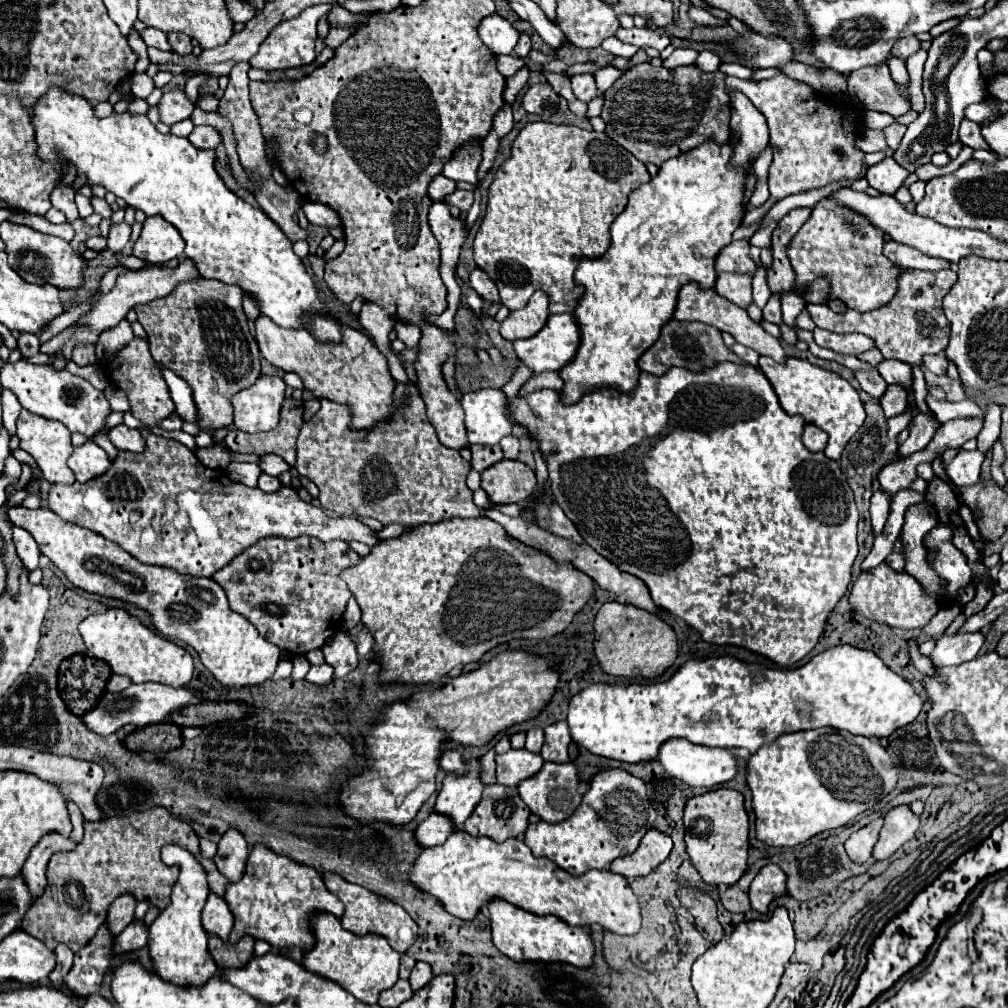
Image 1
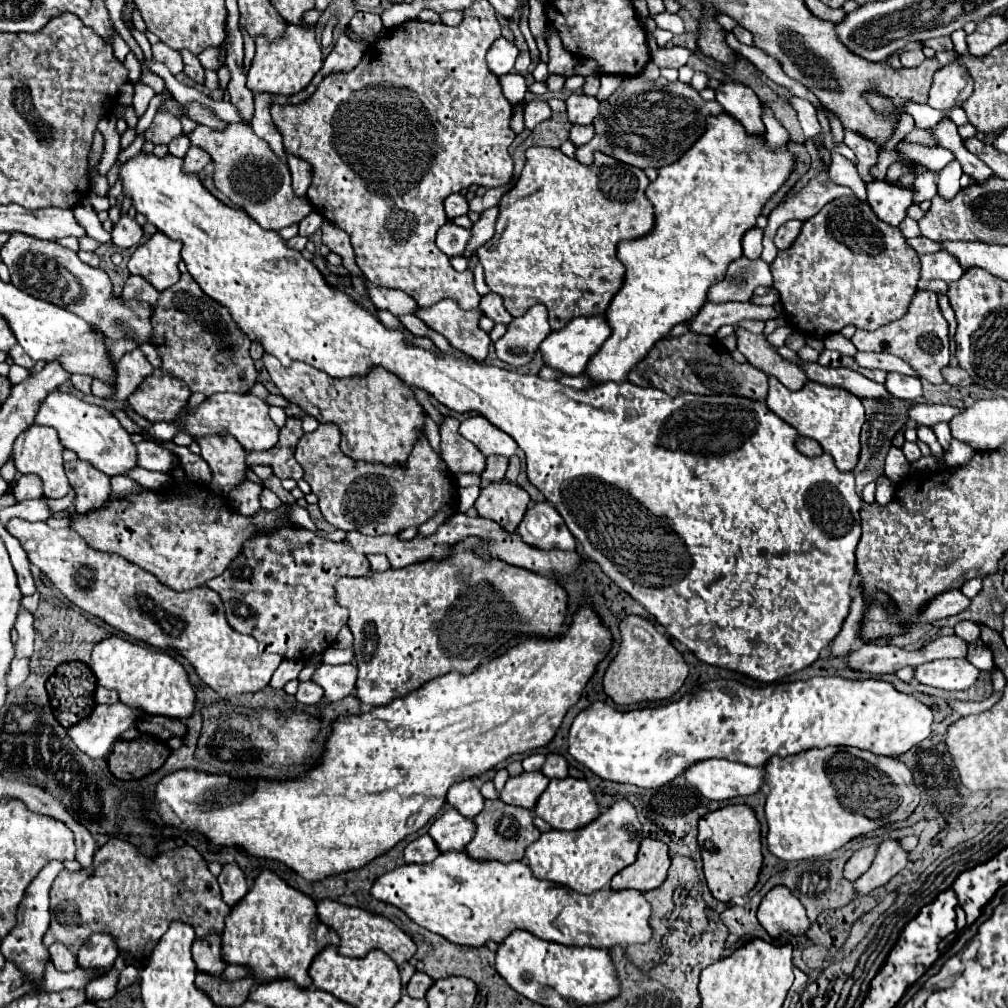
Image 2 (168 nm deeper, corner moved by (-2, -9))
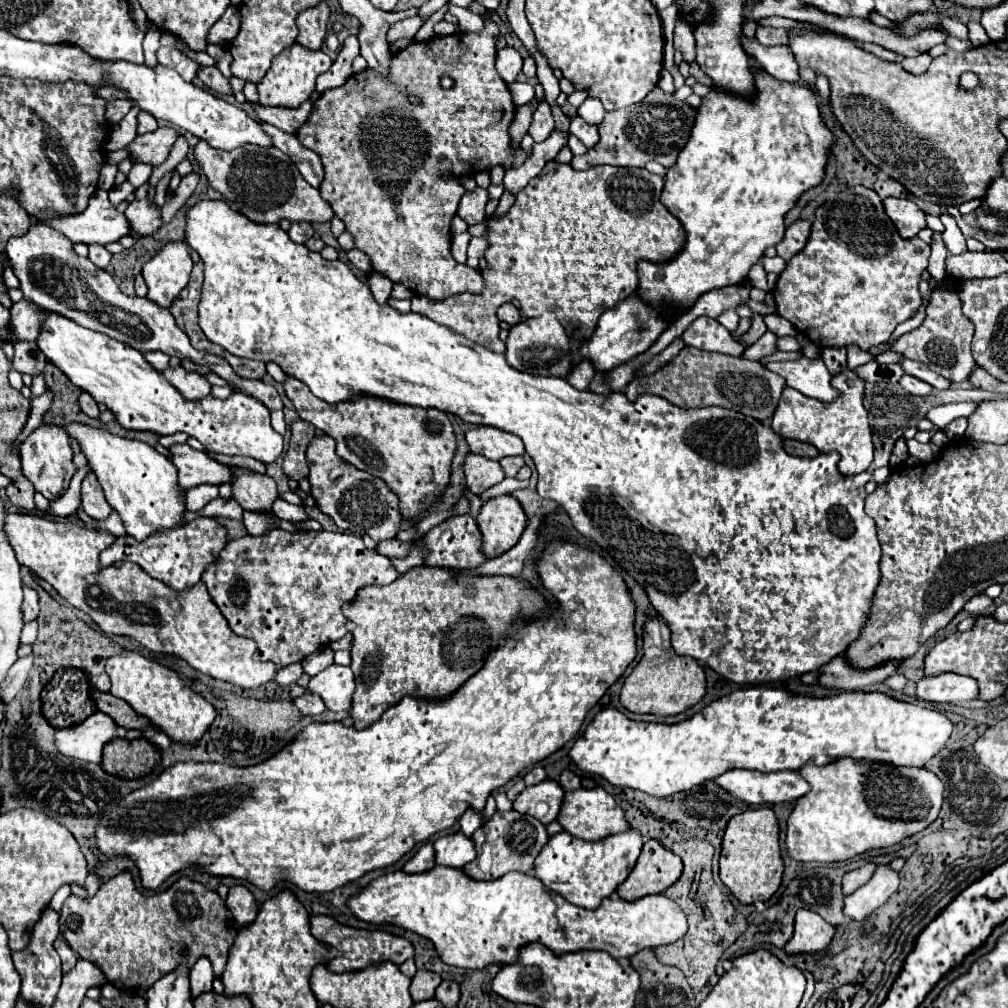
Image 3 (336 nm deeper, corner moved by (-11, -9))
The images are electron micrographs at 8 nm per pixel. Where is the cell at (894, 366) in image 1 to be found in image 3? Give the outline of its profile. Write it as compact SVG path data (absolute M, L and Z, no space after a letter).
M903 375L903 377L899 379L899 383L901 383L901 387L907 389L911 395L929 395L929 393L933 391L929 383L923 383L923 381L919 381L919 379L911 377L911 375Z

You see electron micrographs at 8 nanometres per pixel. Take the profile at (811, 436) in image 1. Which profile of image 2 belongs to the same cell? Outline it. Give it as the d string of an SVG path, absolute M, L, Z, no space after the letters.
M796 437L796 449L798 449L802 455L806 455L806 457L818 457L818 455L824 453L822 447L820 447L816 441L808 439L808 437Z

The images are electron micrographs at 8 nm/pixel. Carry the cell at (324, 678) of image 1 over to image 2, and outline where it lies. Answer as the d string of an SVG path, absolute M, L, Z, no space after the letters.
M306 681L306 683L300 683L300 687L298 687L298 691L296 691L294 697L296 697L296 701L302 703L302 705L316 705L316 703L322 701L324 691L322 691L316 683Z

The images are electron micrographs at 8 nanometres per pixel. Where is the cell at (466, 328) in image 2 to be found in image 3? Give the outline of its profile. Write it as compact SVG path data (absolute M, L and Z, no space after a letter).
M547 163L539 177L535 177L515 199L515 205L507 215L489 223L489 249L485 259L489 263L485 277L485 289L481 295L457 295L439 301L415 295L411 299L411 311L429 317L431 321L449 327L451 331L471 339L497 353L505 353L505 343L499 338L500 321L497 317L499 305L517 303L525 317L537 317L545 311L553 311L567 335L573 341L585 341L595 331L597 319L603 311L615 307L623 299L631 297L637 289L637 261L649 259L663 263L671 259L685 243L681 223L663 207L659 201L663 189L663 177L649 173L647 169L631 167L631 201L623 195L627 189L627 167L599 165L587 171L575 171L565 163Z

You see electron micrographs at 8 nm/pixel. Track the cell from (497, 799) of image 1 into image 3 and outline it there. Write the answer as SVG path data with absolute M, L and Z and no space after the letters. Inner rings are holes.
M515 809L511 811L495 811L493 817L489 821L485 821L475 835L471 835L475 847L477 847L477 859L467 863L467 867L463 867L463 871L467 875L471 875L473 879L497 879L509 871L521 871L521 873L529 873L533 869L535 857L539 855L539 851L543 849L543 845L549 841L549 835L545 831L545 825L539 823L535 817L531 815L523 815ZM483 849L489 849L491 853L491 865L489 869L483 869L479 865L479 857L483 853Z

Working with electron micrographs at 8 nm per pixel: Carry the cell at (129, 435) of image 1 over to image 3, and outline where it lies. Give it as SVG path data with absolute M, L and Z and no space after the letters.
M171 445L171 463L179 471L179 487L191 489L201 483L231 483L231 469L211 459L207 453L195 451L189 445Z

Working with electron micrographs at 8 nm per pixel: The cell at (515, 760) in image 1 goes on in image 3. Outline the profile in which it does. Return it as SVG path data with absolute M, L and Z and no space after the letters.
M545 779L535 787L525 787L525 791L521 791L515 797L513 809L519 813L527 813L547 825L555 821L561 807L563 793L565 793L563 787L555 779Z

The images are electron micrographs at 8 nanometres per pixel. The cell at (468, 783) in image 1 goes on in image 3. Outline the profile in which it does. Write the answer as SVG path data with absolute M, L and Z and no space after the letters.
M463 831L445 835L445 837L437 839L433 845L435 845L437 865L447 865L447 867L461 869L463 865L473 861L475 855L477 855L473 839L463 835Z

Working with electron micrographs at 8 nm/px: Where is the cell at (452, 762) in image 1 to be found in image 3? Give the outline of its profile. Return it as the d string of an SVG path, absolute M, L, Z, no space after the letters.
M467 807L467 811L461 815L461 819L459 819L459 827L461 827L461 831L465 833L465 835L473 835L473 831L475 829L479 829L481 827L481 823L483 823L483 813L481 811L475 811L473 807Z

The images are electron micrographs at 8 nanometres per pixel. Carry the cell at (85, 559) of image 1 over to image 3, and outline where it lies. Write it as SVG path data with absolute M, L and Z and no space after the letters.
M37 513L7 515L5 527L19 563L51 583L73 607L87 613L103 633L133 637L155 653L181 657L193 669L243 689L255 689L275 679L277 665L259 661L255 657L255 641L231 631L203 583L177 593L135 563L103 567L99 553L116 539L108 531L75 523L55 523Z

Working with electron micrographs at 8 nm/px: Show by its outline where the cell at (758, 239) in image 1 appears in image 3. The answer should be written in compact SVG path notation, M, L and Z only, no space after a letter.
M745 41L743 47L775 79L789 81L789 83L799 81L799 65L795 63L793 53L789 51L787 45L765 46L757 43L757 41Z

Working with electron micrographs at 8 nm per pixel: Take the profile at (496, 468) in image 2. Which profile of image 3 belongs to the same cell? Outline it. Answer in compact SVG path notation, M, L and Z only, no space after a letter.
M503 457L499 463L501 463L503 471L505 471L505 477L515 477L517 471L525 465L523 457Z

